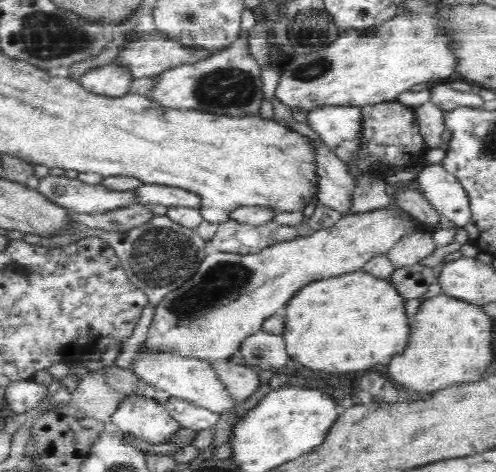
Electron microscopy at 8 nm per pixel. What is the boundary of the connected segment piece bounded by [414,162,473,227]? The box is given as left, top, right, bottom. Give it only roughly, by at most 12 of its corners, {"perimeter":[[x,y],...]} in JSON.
{"perimeter":[[442,162],[414,185],[454,225],[472,219],[468,192]]}

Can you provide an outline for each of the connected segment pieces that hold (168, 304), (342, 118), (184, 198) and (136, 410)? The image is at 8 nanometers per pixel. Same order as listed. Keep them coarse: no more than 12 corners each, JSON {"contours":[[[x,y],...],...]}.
{"contours":[[[379,209],[209,251],[140,357],[232,358],[304,288],[422,227]],[[320,105],[308,128],[348,159],[360,130],[361,107]],[[156,183],[137,190],[146,202],[203,208],[198,192]],[[128,396],[111,420],[122,433],[168,444],[182,428],[163,403]]]}

